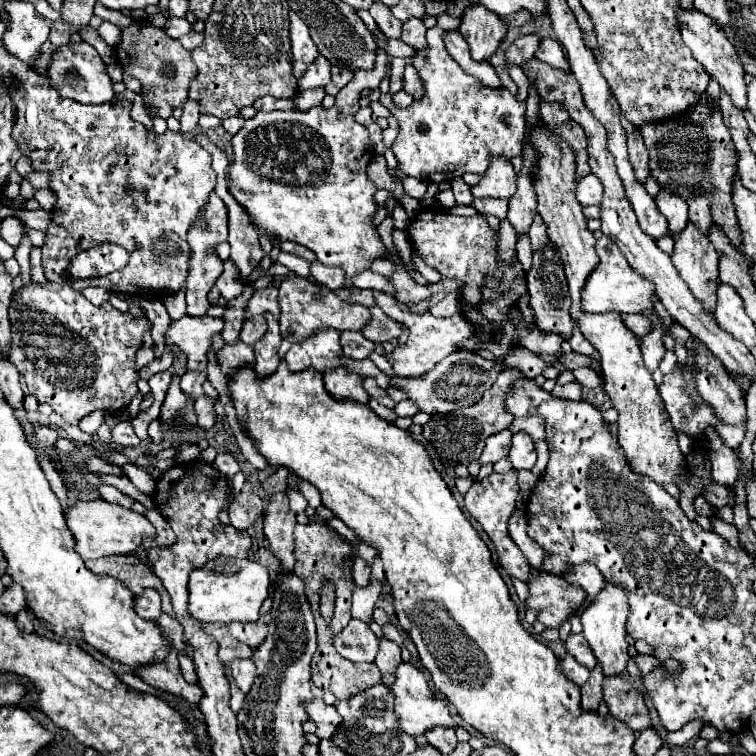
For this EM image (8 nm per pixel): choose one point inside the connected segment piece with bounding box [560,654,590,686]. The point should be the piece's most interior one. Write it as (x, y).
(576, 672)

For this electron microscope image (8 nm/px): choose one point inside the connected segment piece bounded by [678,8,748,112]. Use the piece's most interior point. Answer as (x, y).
(709, 44)

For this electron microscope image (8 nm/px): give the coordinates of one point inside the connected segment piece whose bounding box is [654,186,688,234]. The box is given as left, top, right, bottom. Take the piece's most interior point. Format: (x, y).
(675, 209)

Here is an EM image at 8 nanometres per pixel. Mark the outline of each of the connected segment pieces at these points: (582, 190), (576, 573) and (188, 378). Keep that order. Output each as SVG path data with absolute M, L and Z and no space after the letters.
M594 174L584 176L578 182L576 188L576 198L582 206L590 206L590 204L600 204L602 202L602 184Z
M584 562L584 564L578 564L578 566L570 566L568 572L564 572L562 576L568 582L578 582L586 590L588 602L604 588L604 582L606 582L604 576L600 574L600 570L594 564L590 564L590 562Z
M188 370L184 376L182 376L182 382L180 382L180 386L182 386L182 392L188 396L188 398L200 398L202 394L204 394L204 388L202 388L202 384L204 384L204 380L206 380L206 370L204 372L192 372L192 370Z

